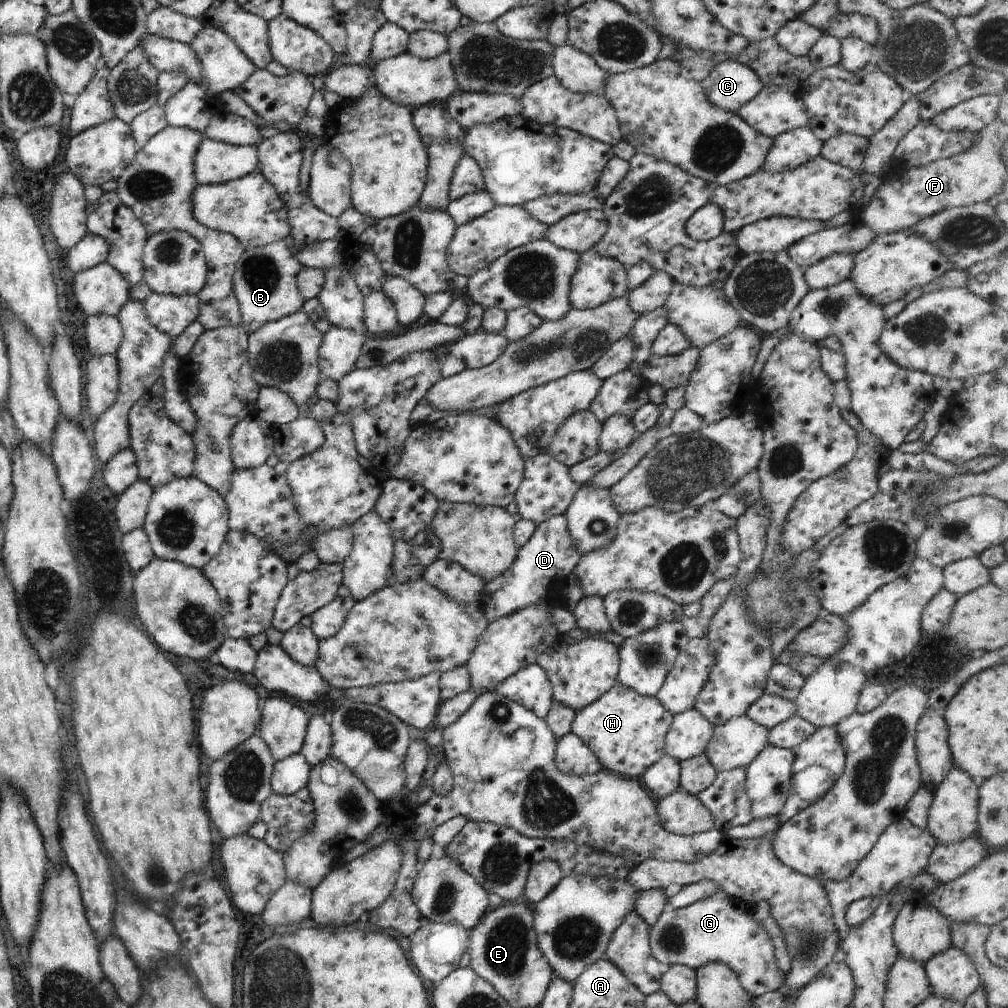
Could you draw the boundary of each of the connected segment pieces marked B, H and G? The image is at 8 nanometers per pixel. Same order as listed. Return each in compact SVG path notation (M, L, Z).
M282 240L245 249L239 255L232 274L232 287L242 320L240 325L246 334L256 331L256 328L269 321L300 310L304 298L297 290L295 275L301 267Z
M615 684L596 701L574 713L570 732L589 747L602 768L609 772L640 780L645 769L664 755L664 738L669 730L672 714L667 712L655 697L640 695L624 686Z
M721 889L707 898L700 898L684 907L678 909L667 907L649 926L648 943L651 956L667 967L681 965L693 970L708 962L722 962L737 975L739 984L753 997L771 993L780 985L783 975L777 972L773 958L773 947L767 933L752 918L752 914L748 910L747 904L728 897Z

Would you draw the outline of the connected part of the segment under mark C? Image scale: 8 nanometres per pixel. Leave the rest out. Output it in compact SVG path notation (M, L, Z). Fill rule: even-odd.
M721 61L700 82L705 98L717 108L735 113L763 86L757 75L737 61Z

